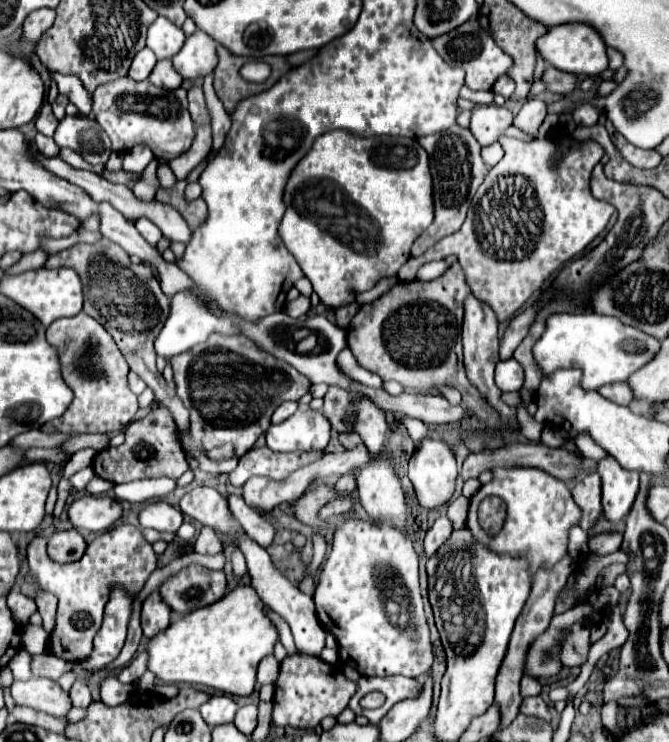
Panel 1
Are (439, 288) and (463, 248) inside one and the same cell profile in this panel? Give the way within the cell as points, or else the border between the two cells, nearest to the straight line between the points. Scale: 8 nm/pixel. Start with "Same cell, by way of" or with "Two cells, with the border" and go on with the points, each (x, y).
Two cells, with the border (458, 262), (461, 265), (461, 268), (463, 269), (463, 274), (465, 275), (466, 281), (468, 282), (469, 288), (471, 289), (471, 293)

